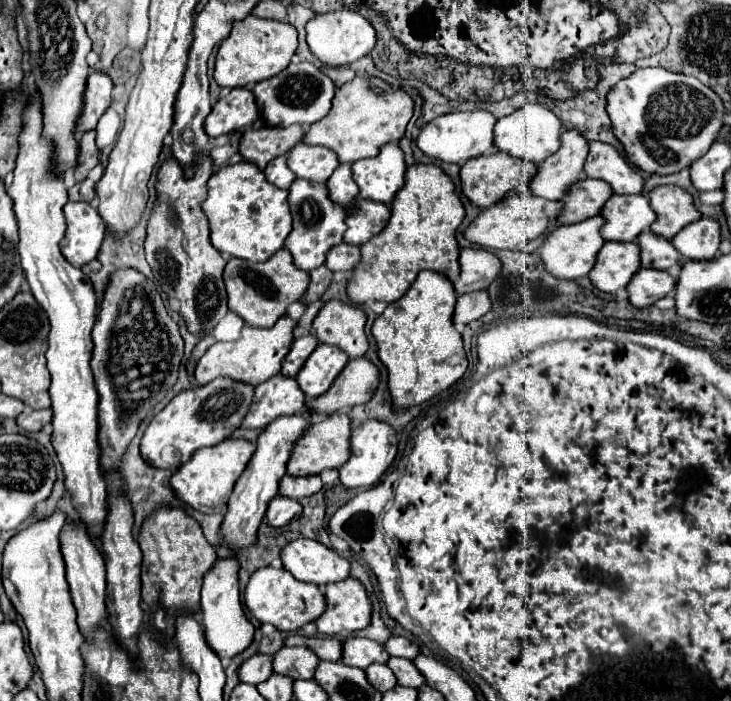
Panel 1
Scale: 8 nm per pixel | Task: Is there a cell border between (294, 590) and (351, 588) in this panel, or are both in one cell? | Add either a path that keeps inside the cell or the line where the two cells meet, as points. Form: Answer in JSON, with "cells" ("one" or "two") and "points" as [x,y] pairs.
{"cells":"two","points":[[313,623],[314,619],[320,617],[320,615],[324,613],[326,608],[326,598],[323,594],[323,589]]}

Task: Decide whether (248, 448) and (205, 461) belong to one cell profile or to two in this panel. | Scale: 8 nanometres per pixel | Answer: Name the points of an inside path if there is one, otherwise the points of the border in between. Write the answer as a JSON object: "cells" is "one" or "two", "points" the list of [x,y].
{"cells":"one","points":[[228,457],[209,462]]}

